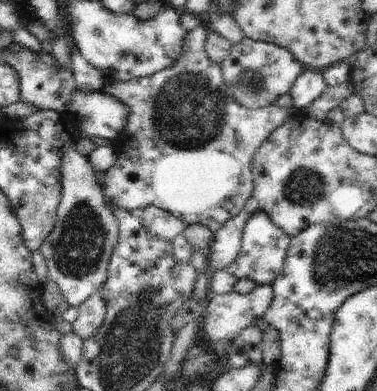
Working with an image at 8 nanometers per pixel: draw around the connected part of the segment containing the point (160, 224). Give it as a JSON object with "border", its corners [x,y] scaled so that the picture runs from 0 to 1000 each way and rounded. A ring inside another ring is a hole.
{"border":[[[408,524],[366,542],[377,560],[377,581],[403,601],[440,616],[459,616],[499,581],[493,565],[462,555],[448,540],[435,540]]]}

